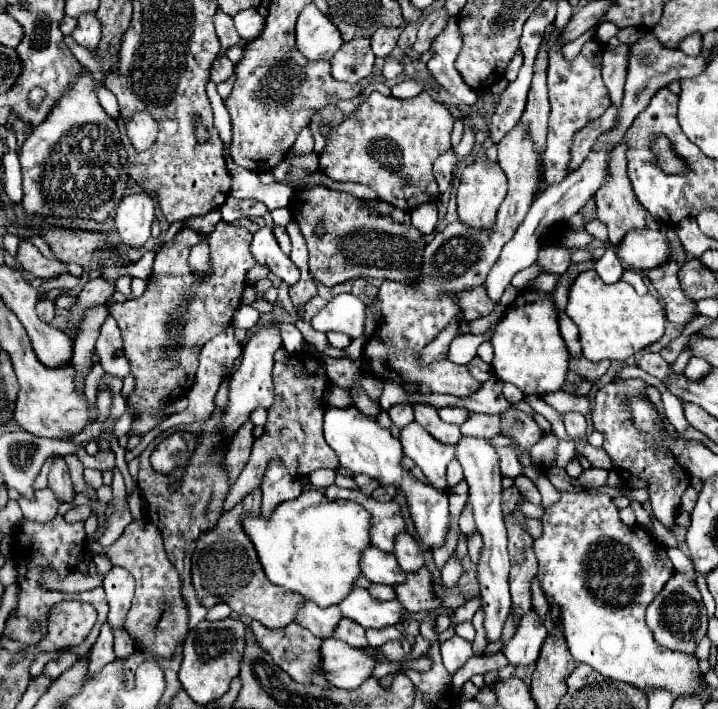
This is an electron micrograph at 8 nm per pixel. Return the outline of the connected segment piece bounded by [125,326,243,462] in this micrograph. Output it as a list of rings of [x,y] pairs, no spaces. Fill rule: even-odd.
[[[227,326],[221,334],[217,334],[213,340],[209,340],[203,348],[201,348],[201,354],[199,354],[199,368],[197,368],[197,376],[195,376],[195,384],[193,388],[187,392],[187,398],[189,398],[189,406],[183,410],[183,412],[177,412],[177,414],[170,415],[162,420],[159,426],[155,427],[145,434],[140,443],[135,447],[135,450],[126,451],[125,458],[127,462],[131,462],[131,458],[138,456],[145,448],[162,432],[169,428],[180,424],[191,424],[192,422],[203,422],[207,418],[213,416],[213,410],[215,410],[215,404],[213,404],[213,398],[219,390],[219,384],[221,384],[221,370],[225,370],[227,366],[233,366],[233,362],[241,356],[241,342],[235,338],[235,330],[233,326]]]

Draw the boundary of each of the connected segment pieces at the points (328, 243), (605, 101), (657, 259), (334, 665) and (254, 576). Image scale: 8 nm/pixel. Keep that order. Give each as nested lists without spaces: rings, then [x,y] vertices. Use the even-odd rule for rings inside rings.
[[[325,186],[297,188],[289,210],[309,248],[309,272],[323,286],[337,286],[353,278],[381,278],[401,284],[415,284],[419,280],[427,242],[415,226],[395,222],[389,214],[369,210],[365,200]],[[319,222],[325,224],[325,234],[321,238],[313,232]]]
[[[559,38],[551,44],[549,50],[549,70],[547,70],[547,86],[549,86],[549,102],[551,102],[551,114],[549,114],[549,134],[547,134],[547,148],[545,148],[545,182],[559,184],[569,172],[571,162],[571,144],[573,136],[585,128],[591,120],[597,120],[609,106],[609,92],[601,78],[601,56],[605,46],[601,42],[587,40],[581,48],[581,52],[567,62],[563,56],[563,44]]]
[[[649,228],[631,230],[617,250],[629,266],[641,272],[657,268],[673,258],[673,250],[667,236],[659,230]]]
[[[335,638],[323,640],[319,648],[321,674],[331,686],[355,690],[371,676],[371,670],[377,664],[371,652],[373,648],[353,650],[349,644]]]
[[[255,490],[233,510],[227,510],[213,530],[201,534],[201,540],[197,540],[197,548],[193,554],[193,586],[199,594],[199,600],[207,608],[225,602],[239,616],[245,616],[249,620],[255,618],[267,628],[283,628],[295,622],[299,604],[303,604],[305,598],[301,594],[287,592],[285,588],[275,586],[265,578],[255,546],[251,538],[245,534],[241,522],[241,516],[259,512],[261,512],[261,492]]]

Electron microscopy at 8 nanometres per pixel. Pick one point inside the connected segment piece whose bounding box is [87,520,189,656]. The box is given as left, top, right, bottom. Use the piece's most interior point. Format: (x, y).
(157, 620)

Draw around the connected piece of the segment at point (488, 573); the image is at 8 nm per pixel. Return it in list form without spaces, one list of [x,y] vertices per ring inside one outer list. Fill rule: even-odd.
[[[461,436],[457,442],[457,460],[463,466],[465,480],[469,484],[469,504],[473,508],[473,518],[477,524],[479,534],[483,536],[483,552],[477,564],[477,578],[481,586],[481,600],[485,610],[485,630],[491,642],[501,638],[501,630],[505,618],[511,608],[511,594],[509,594],[509,556],[507,556],[507,530],[503,524],[501,512],[501,470],[499,470],[499,456],[489,440]]]

